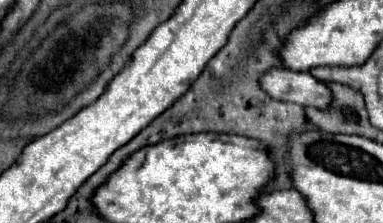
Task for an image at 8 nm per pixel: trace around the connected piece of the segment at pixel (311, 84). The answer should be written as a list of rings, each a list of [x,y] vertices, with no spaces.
[[[284,67],[268,69],[268,73],[260,77],[260,87],[276,101],[290,101],[302,107],[326,109],[332,101],[332,93],[322,81],[314,79],[310,73]]]

